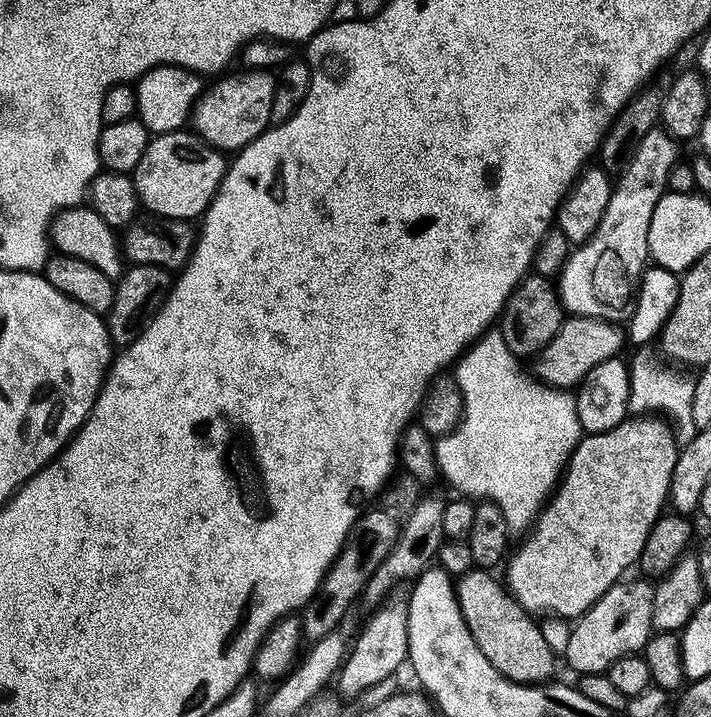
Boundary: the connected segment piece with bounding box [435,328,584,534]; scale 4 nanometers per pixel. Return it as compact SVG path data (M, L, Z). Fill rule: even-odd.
M498 328L488 329L476 343L465 349L452 372L463 394L464 415L455 431L435 441L439 475L444 476L459 495L497 504L509 531L514 534L525 533L535 523L584 434L575 395L567 389L555 389L537 381L531 375L526 376L520 364Z

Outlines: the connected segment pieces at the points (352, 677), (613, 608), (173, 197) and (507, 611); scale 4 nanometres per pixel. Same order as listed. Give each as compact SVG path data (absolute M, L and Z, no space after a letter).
M390 598L375 609L364 630L352 640L350 651L339 668L338 682L344 696L363 697L368 688L390 675L397 675L408 659L408 602L407 599Z
M621 579L602 594L571 625L569 642L562 653L576 674L585 676L595 672L607 673L614 661L623 656L643 653L648 640L654 634L652 626L652 603L654 587L647 579Z
M192 130L161 132L153 135L131 178L136 183L136 199L149 208L151 215L166 220L189 222L203 217L224 181L226 156L219 148L211 148Z
M474 566L455 581L456 601L478 650L482 650L482 654L486 654L486 662L490 662L490 666L494 666L494 670L498 670L503 676L513 680L515 684L543 684L551 681L555 677L552 675L556 672L557 653L552 652L549 643L543 638L540 624L533 618L533 615L525 611L524 607L513 598L507 587L501 581L499 584L492 575L491 571Z

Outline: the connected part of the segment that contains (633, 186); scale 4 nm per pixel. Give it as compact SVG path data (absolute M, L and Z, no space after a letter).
M653 130L642 138L630 166L625 172L619 173L615 181L610 206L606 206L606 214L598 226L598 230L585 244L579 245L569 255L564 263L564 269L558 277L558 291L560 303L564 306L565 313L574 316L593 316L599 320L620 322L625 319L623 308L629 307L634 293L637 291L646 265L649 263L648 235L650 234L650 218L654 218L654 206L669 191L668 179L670 170L681 159L678 140L664 130Z

